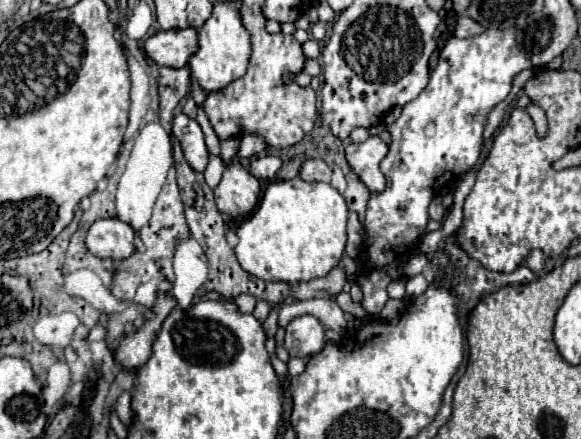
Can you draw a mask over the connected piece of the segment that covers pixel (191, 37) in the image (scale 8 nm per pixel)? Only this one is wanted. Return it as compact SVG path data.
M195 28L185 30L159 30L145 42L147 56L157 66L183 68L189 58L199 50L199 34Z

